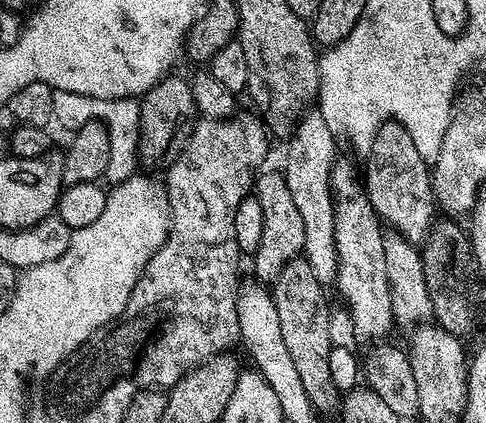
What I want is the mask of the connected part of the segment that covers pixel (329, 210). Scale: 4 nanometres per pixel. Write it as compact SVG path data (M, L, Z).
M318 109L308 110L286 144L287 164L281 167L289 193L293 193L293 205L297 205L301 221L305 221L303 255L317 281L325 285L334 284L339 273L335 244L335 196L331 194L331 170L337 158L335 143L337 136L331 132L329 125L325 125L325 117L321 117Z

